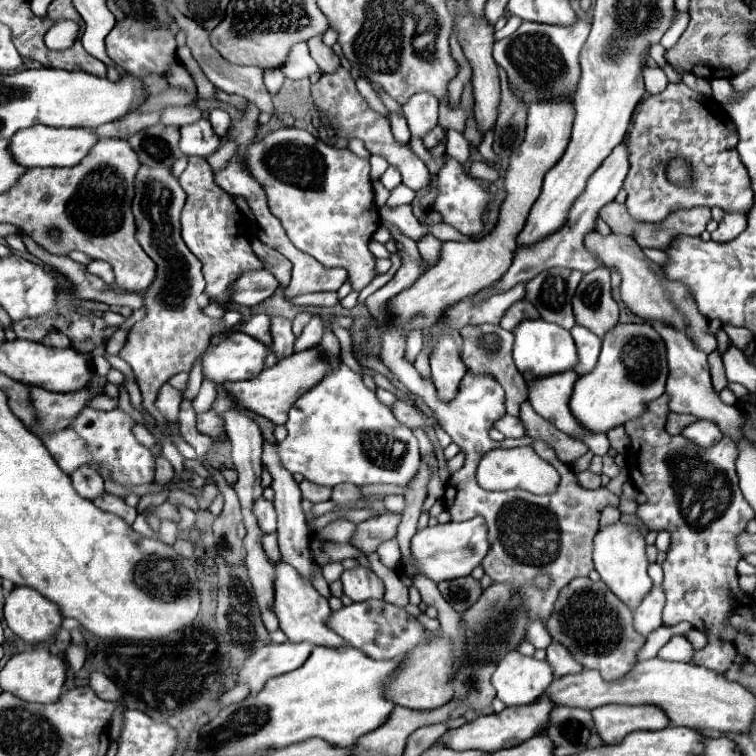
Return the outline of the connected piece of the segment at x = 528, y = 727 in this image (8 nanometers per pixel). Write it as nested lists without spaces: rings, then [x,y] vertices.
[[[542,697],[530,705],[520,705],[520,707],[506,707],[498,715],[482,715],[464,727],[458,729],[448,729],[444,737],[438,739],[440,745],[446,745],[454,751],[468,751],[468,749],[480,749],[480,751],[498,751],[498,749],[508,749],[512,745],[520,745],[534,737],[536,733],[542,733],[548,725],[548,709],[552,707],[552,701],[544,701]]]

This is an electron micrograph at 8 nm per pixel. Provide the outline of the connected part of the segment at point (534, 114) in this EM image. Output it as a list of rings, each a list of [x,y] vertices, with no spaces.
[[[536,101],[528,105],[528,127],[526,139],[510,155],[510,165],[504,175],[506,197],[498,211],[496,227],[474,241],[446,241],[442,243],[442,251],[438,263],[430,267],[420,279],[400,295],[390,301],[388,311],[396,317],[396,321],[408,331],[412,327],[430,329],[438,317],[454,303],[464,297],[478,293],[480,289],[496,283],[508,269],[516,249],[516,235],[522,231],[528,211],[538,199],[542,191],[542,177],[552,169],[560,157],[564,155],[574,121],[574,105],[572,101]]]

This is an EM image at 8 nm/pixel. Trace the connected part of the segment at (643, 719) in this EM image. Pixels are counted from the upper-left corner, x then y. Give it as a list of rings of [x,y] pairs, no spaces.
[[[602,705],[600,709],[592,709],[592,719],[596,725],[596,731],[604,743],[620,743],[628,733],[632,731],[656,731],[668,725],[668,717],[664,717],[664,711],[652,709],[652,705]]]

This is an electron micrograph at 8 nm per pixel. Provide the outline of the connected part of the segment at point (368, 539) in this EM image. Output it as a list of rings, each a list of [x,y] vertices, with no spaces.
[[[386,513],[356,525],[356,531],[350,539],[350,545],[360,549],[364,555],[370,555],[378,549],[380,543],[392,539],[396,535],[396,527],[400,523],[400,515]]]

